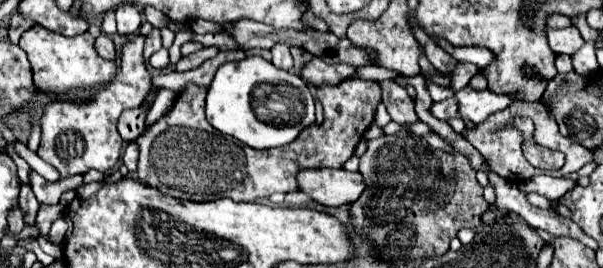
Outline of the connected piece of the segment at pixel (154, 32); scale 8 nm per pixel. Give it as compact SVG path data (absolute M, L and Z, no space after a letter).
M151 29L151 33L145 37L145 49L143 49L143 59L149 61L149 57L161 49L161 35L159 29Z

